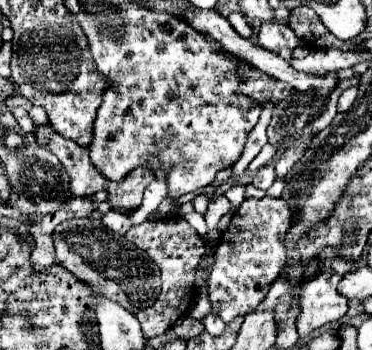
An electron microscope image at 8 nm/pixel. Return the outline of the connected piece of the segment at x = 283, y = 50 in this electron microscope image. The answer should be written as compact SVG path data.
M278 19L272 21L262 21L260 25L260 33L258 33L258 43L268 49L274 51L276 55L284 57L286 61L292 59L292 51L298 45L296 35L292 33L292 29L288 29L288 25L284 25Z

